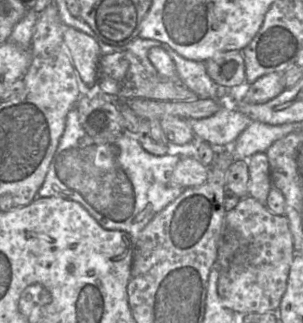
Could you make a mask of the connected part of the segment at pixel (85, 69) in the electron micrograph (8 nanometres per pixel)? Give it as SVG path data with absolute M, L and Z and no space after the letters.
M64 26L63 39L76 76L90 87L95 86L98 82L98 63L102 56L97 41L68 26Z

